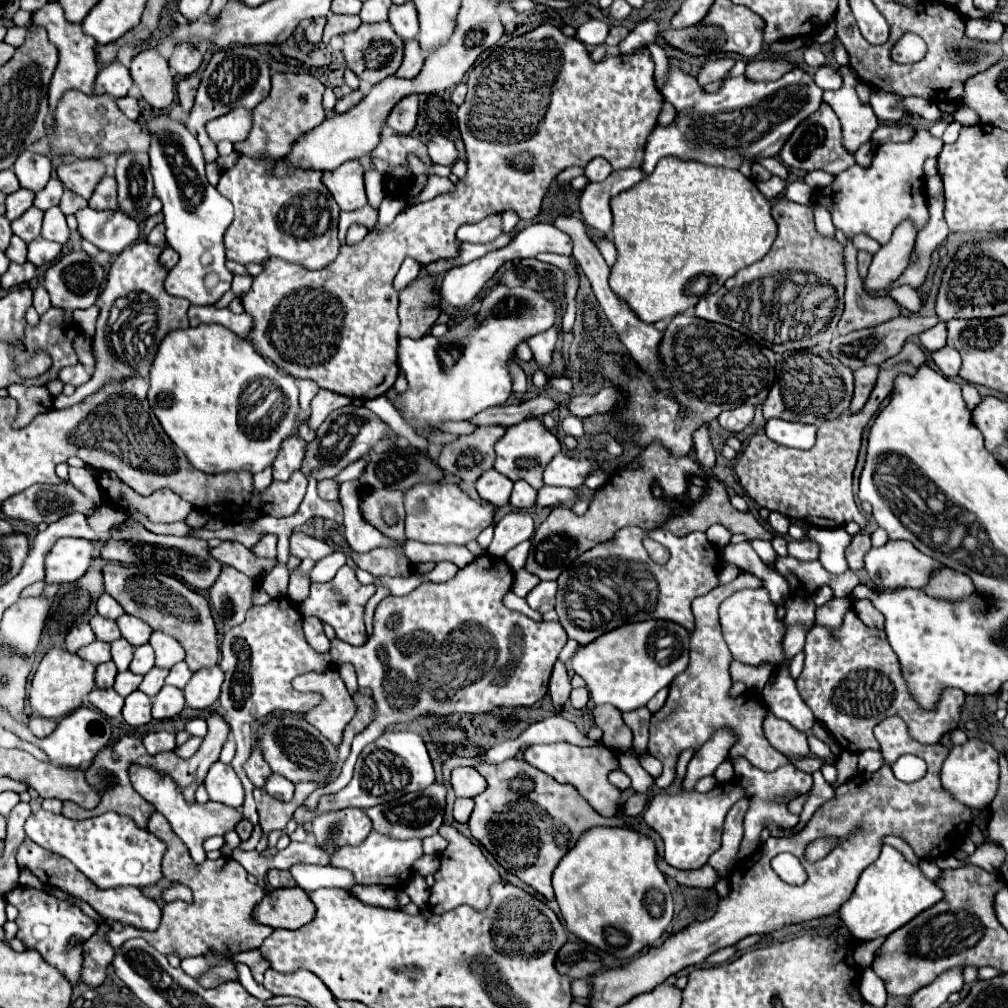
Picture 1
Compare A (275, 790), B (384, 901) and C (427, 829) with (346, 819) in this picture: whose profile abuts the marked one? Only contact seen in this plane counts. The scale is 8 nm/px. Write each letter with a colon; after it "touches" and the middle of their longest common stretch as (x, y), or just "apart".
A: apart
B: apart
C: touches (369, 819)

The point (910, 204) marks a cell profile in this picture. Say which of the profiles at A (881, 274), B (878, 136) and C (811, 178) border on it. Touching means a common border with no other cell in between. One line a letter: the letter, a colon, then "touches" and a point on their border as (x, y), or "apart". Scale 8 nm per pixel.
A: touches (898, 225)
B: touches (897, 142)
C: touches (826, 185)

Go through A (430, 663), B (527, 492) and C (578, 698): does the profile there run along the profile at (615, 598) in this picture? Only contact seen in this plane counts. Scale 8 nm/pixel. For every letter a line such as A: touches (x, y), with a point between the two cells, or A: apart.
A: touches (563, 628)
B: apart
C: apart

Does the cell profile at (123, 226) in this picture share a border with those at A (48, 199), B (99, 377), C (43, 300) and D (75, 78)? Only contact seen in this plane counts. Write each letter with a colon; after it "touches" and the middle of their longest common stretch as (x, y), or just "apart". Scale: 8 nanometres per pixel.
A: apart
B: touches (126, 247)
C: apart
D: apart

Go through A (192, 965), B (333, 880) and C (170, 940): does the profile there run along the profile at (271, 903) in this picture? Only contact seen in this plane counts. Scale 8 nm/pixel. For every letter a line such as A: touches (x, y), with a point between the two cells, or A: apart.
A: apart
B: touches (301, 888)
C: touches (253, 910)

